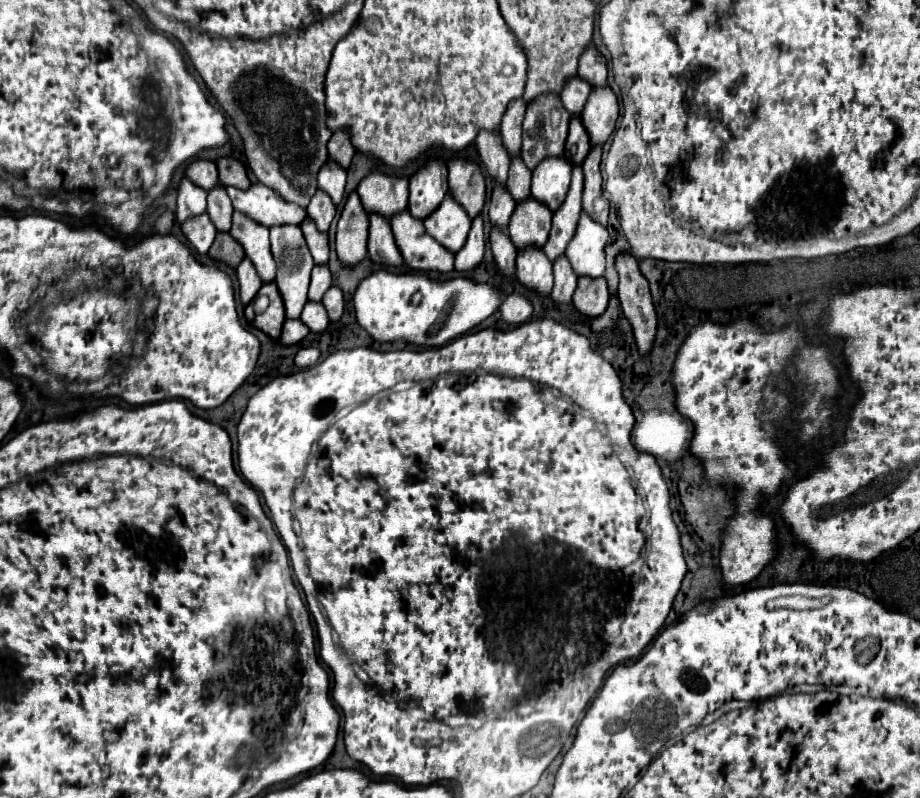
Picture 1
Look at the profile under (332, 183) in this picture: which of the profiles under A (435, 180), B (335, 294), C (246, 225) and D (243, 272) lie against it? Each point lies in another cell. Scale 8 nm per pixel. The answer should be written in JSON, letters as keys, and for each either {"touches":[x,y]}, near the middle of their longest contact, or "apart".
{"A":"apart","B":"apart","C":"apart","D":"apart"}

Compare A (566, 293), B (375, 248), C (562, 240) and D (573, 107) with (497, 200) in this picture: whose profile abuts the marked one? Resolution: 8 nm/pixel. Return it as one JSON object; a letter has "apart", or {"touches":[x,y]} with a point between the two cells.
{"A":"apart","B":"apart","C":"apart","D":"apart"}

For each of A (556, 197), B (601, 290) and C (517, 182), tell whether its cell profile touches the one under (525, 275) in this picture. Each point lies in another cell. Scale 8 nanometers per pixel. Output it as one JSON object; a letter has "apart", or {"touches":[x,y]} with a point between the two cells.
{"A":"apart","B":"apart","C":"apart"}

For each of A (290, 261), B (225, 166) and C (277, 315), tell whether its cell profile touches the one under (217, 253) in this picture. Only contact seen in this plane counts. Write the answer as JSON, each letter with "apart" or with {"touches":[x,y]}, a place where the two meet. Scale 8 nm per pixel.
{"A":"apart","B":"apart","C":"apart"}

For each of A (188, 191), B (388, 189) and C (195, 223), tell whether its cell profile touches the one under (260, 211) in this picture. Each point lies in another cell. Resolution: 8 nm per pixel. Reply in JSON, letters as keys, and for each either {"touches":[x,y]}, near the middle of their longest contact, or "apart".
{"A":"apart","B":"apart","C":"apart"}

